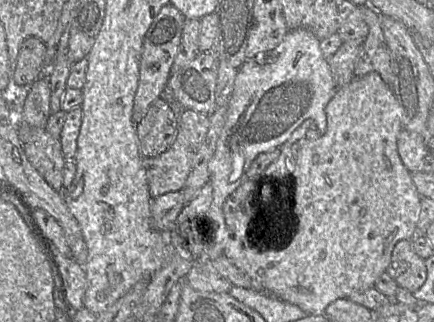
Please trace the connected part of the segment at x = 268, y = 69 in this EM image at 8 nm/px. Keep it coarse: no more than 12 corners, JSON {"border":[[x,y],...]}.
{"border":[[289,30],[239,68],[209,162],[205,260],[224,255],[223,206],[253,161],[337,91],[320,40]]}

